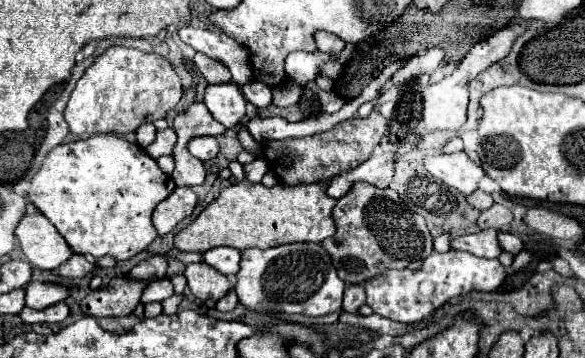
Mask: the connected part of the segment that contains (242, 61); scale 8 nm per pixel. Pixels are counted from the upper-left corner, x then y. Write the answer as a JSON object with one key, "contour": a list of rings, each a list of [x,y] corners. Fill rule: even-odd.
{"contour":[[[185,25],[179,29],[179,39],[191,45],[195,51],[201,51],[213,59],[225,63],[233,75],[233,81],[245,85],[253,79],[253,67],[249,63],[249,51],[241,47],[235,39],[229,39],[223,31],[215,29],[201,29]]]}

